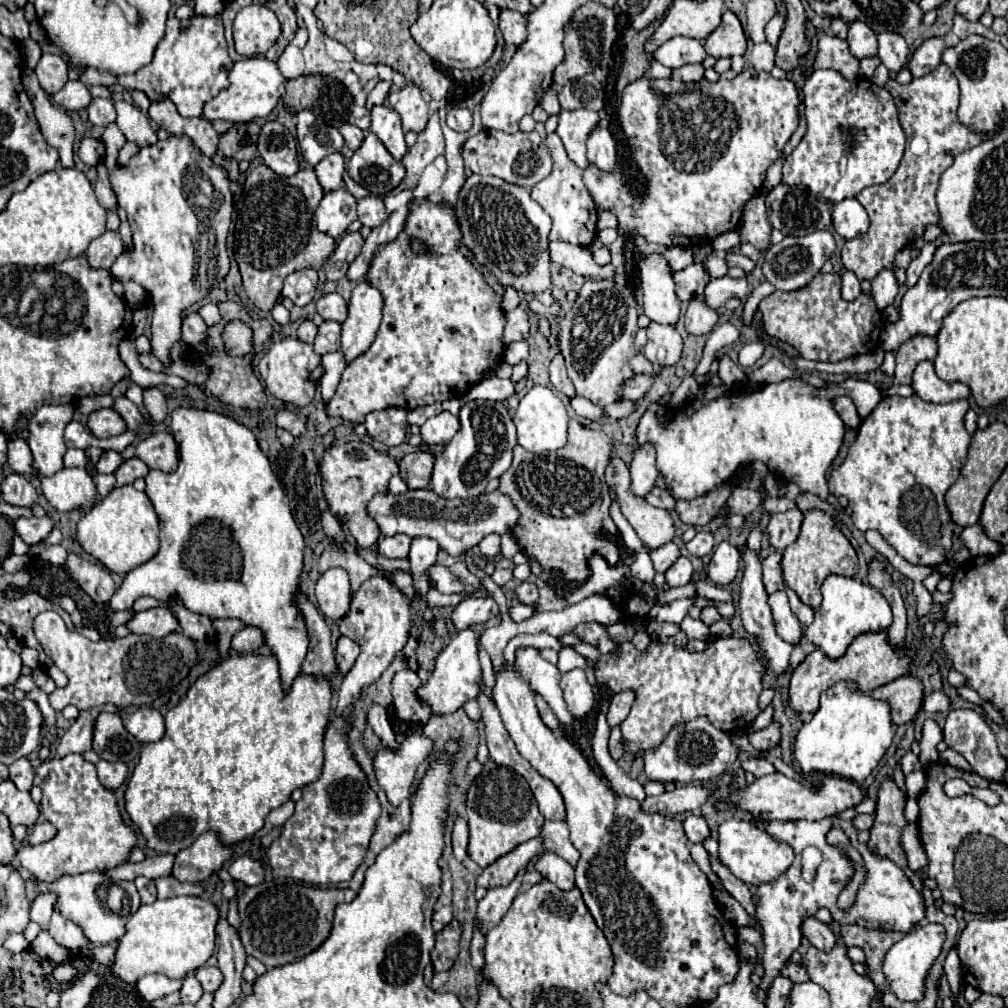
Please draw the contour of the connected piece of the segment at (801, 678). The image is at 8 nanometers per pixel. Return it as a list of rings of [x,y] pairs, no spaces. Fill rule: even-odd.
[[[886,631],[880,633],[864,633],[852,641],[846,655],[832,661],[820,649],[814,649],[804,657],[804,661],[792,671],[790,687],[788,687],[788,707],[796,713],[816,713],[820,693],[838,681],[852,681],[862,693],[874,691],[898,677],[902,677],[910,667],[910,651],[892,649],[886,641]]]

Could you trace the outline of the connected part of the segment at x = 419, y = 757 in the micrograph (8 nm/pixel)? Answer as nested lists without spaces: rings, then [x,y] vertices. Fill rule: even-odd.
[[[422,733],[410,735],[398,751],[382,749],[374,757],[376,779],[392,805],[400,805],[410,795],[410,785],[418,765],[432,755],[434,741]]]

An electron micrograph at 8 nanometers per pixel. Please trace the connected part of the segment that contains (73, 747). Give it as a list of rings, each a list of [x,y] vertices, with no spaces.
[[[106,703],[102,709],[100,707],[92,707],[92,709],[80,711],[78,719],[62,735],[62,739],[60,739],[60,743],[58,743],[56,751],[54,751],[54,757],[56,759],[66,757],[68,753],[84,753],[84,751],[90,751],[92,749],[92,725],[94,725],[94,719],[96,719],[96,715],[100,711],[116,713],[118,707],[112,705],[112,703]]]

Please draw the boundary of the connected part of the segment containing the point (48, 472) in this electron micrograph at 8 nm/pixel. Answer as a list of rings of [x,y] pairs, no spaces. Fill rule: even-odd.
[[[44,405],[28,423],[30,435],[26,443],[34,457],[34,469],[44,477],[52,477],[64,469],[64,427],[72,421],[72,413],[72,405]]]

